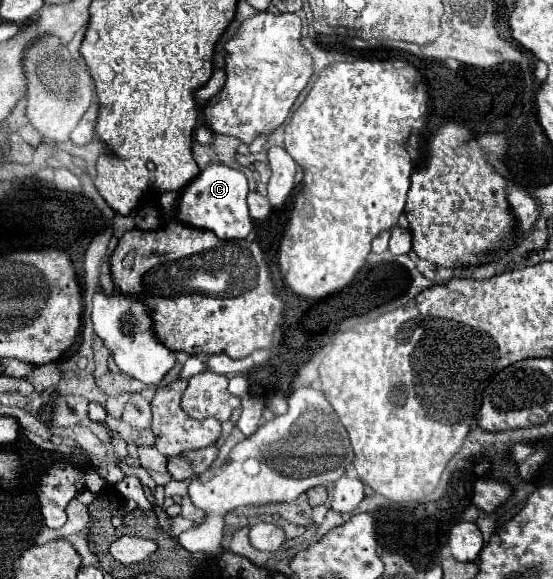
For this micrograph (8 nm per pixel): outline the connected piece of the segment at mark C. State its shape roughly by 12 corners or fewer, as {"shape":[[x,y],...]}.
{"shape":[[210,164],[176,218],[220,240],[254,230],[240,170]]}

